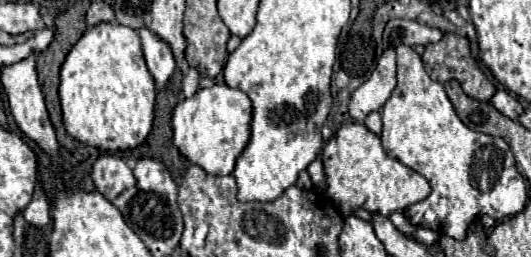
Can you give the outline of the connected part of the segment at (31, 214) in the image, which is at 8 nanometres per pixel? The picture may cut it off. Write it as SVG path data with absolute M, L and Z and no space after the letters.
M41 182L35 184L33 200L23 208L21 214L29 224L33 224L37 228L43 228L49 222L49 202L47 202L47 196L45 196Z

